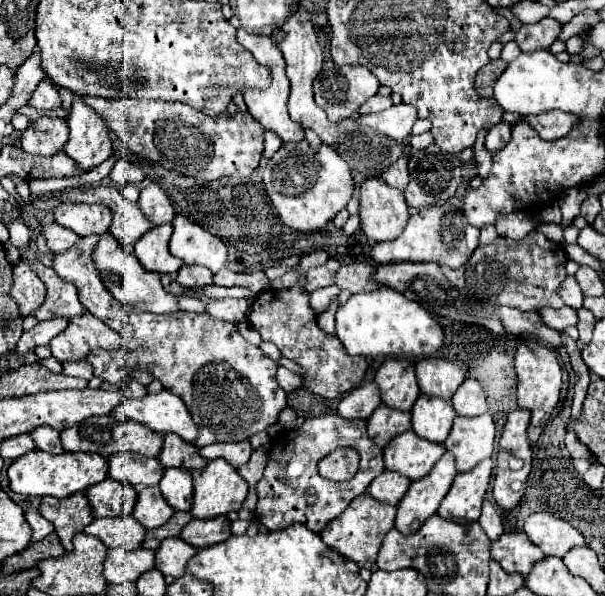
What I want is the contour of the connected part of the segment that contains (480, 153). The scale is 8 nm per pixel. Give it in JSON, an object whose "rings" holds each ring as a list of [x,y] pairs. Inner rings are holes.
{"rings":[[[486,127],[486,129],[481,129],[478,132],[473,146],[475,160],[479,163],[478,174],[482,179],[488,176],[492,167],[492,154],[484,147],[486,131],[490,131],[490,129]]]}

